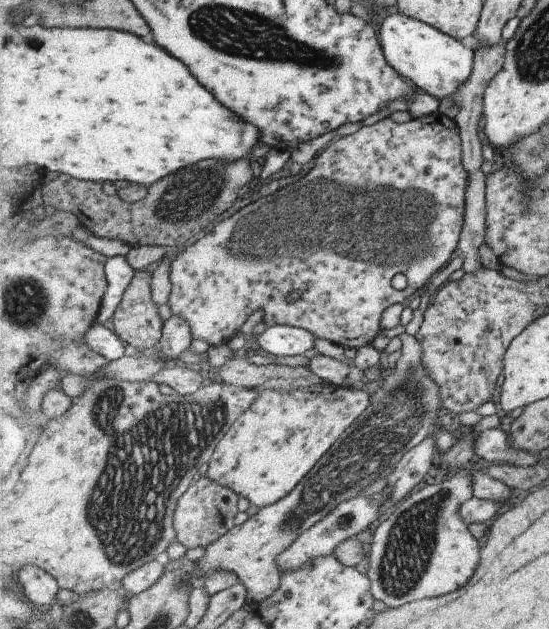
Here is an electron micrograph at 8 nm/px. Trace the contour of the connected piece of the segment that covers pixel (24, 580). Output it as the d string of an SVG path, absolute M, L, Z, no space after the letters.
M32 565L22 567L22 571L19 571L19 579L24 589L23 601L20 604L50 605L60 591L58 581L39 567Z

